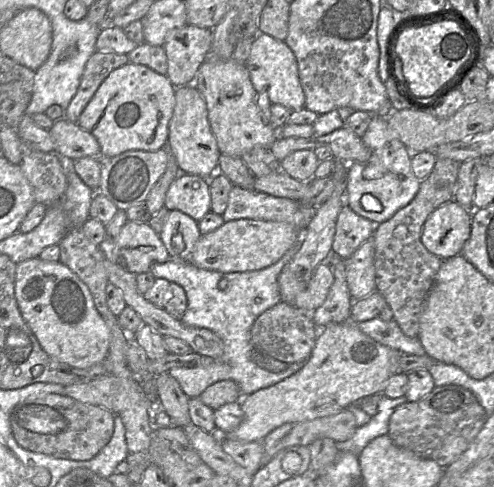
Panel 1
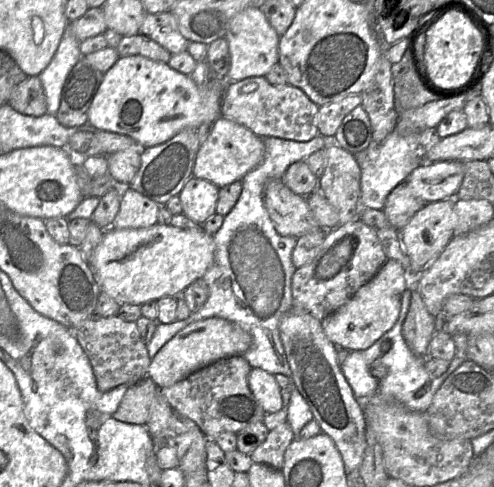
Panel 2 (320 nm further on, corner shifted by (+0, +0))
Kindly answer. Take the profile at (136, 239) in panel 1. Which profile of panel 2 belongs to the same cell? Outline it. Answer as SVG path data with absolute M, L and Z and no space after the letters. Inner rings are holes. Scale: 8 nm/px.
M119 184L122 191L120 209L110 228L138 229L157 224L160 204L130 188L128 184Z

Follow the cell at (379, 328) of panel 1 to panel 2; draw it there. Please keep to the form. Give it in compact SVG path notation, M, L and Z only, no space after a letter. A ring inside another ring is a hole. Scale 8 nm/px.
M407 289L402 297L400 313L396 323L382 336L382 343L389 344L389 349L385 349L385 351L388 352L390 356L387 356L387 358L384 358L382 361L387 368L387 375L380 381L378 393L386 400L396 401L410 410L423 412L431 405L434 395L440 389L447 377L457 370L466 359L455 355L455 358L450 362L450 366L444 374L438 377L431 376L425 369L428 358L414 354L403 336L403 325L409 308L410 291Z

